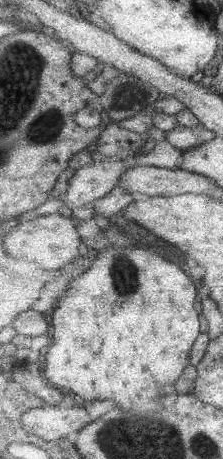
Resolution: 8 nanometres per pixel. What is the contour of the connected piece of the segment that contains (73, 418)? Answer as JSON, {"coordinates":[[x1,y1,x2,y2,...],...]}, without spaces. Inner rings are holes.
{"coordinates":[[42,405,40,408,27,410,21,417,22,427,26,432,36,434,46,441,55,441,57,437,65,436,66,438,73,439,78,436,84,427,93,423,86,411,85,407,70,405,64,406,48,406]]}

